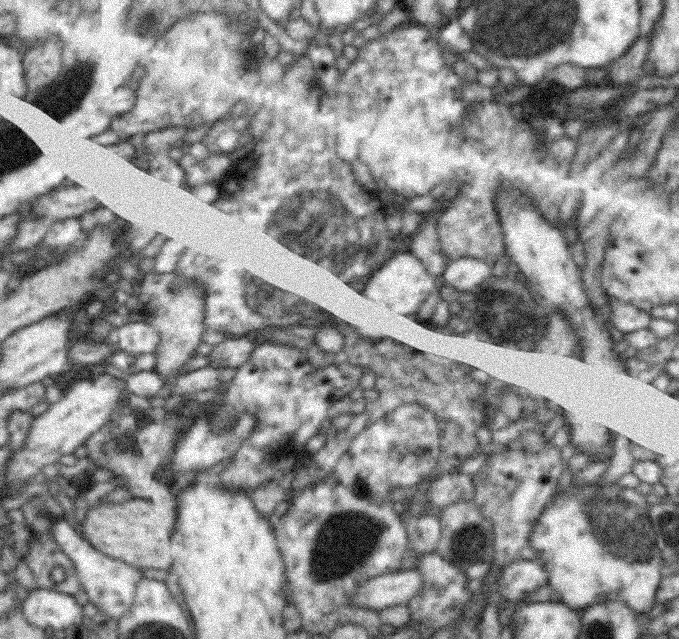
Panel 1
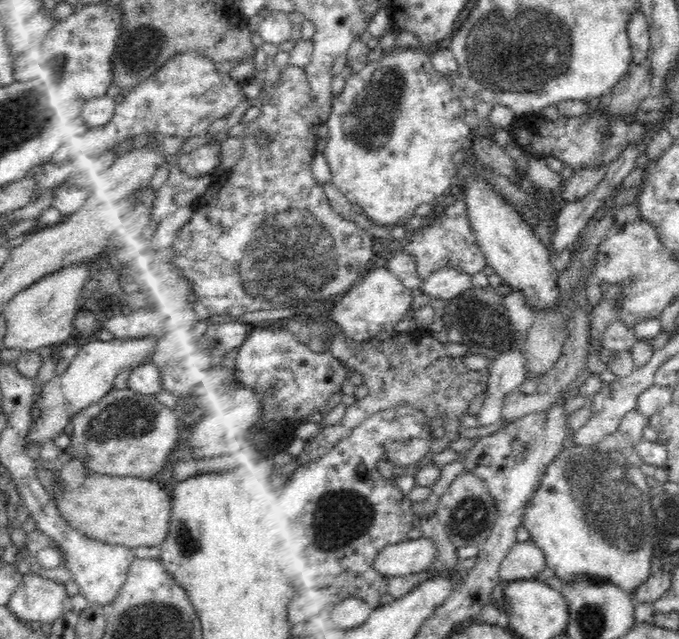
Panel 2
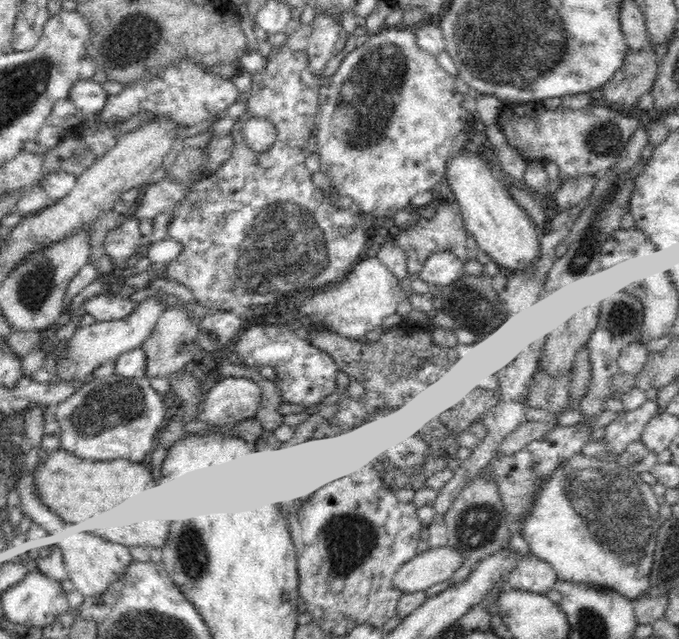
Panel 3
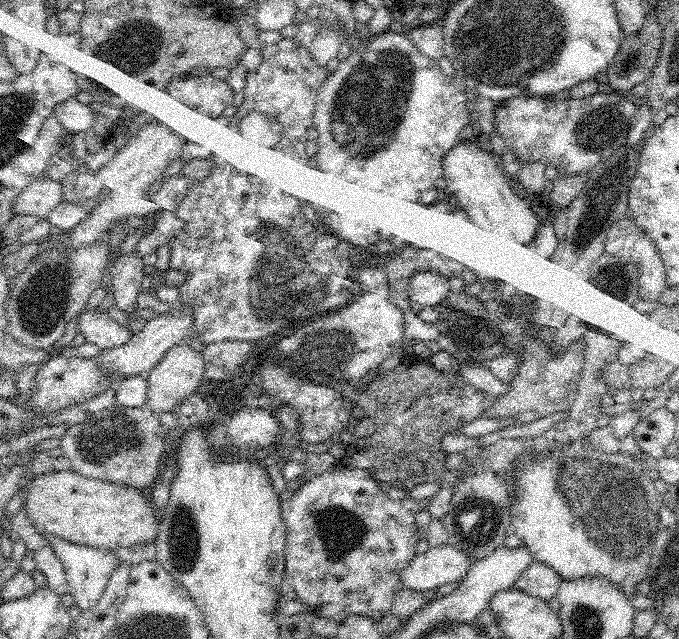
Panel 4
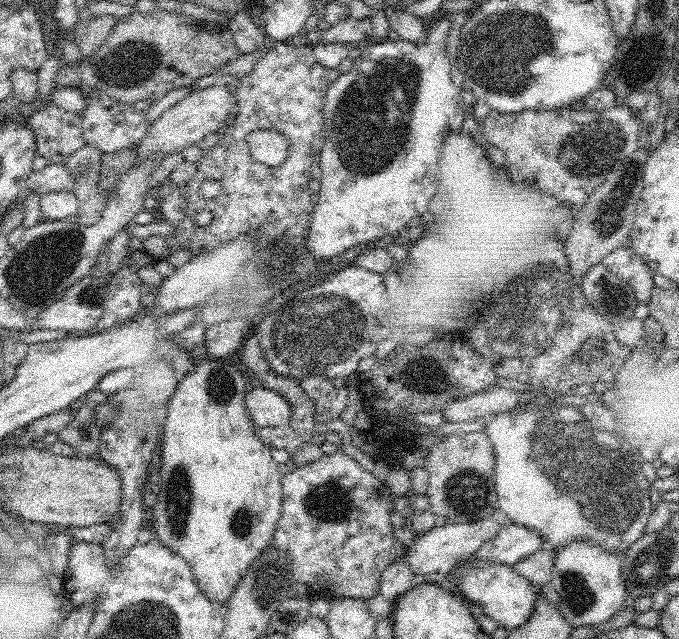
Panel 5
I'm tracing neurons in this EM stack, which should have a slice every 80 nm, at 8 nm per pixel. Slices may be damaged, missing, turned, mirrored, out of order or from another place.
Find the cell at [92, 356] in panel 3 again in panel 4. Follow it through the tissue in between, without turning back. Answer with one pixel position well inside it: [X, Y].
[139, 357]

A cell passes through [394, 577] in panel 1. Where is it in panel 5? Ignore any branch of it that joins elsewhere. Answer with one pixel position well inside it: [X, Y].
[441, 549]

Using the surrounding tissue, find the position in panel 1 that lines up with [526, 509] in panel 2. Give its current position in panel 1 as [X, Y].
[526, 525]

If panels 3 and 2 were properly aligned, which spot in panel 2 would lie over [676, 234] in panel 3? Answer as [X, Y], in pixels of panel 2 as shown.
[676, 235]

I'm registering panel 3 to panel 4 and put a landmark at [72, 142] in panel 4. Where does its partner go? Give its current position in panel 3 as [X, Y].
[80, 119]

